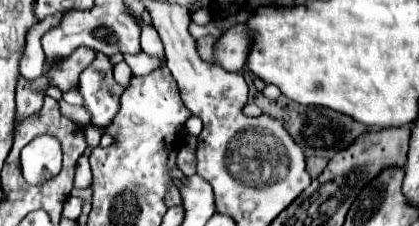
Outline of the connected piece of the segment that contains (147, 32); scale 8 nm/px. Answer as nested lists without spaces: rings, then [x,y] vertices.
[[[133,16],[133,18],[143,24],[141,26],[143,28],[143,32],[141,32],[141,48],[143,48],[143,52],[163,58],[163,44],[161,44],[161,38],[159,38],[157,30],[151,24],[145,24],[139,16]]]

